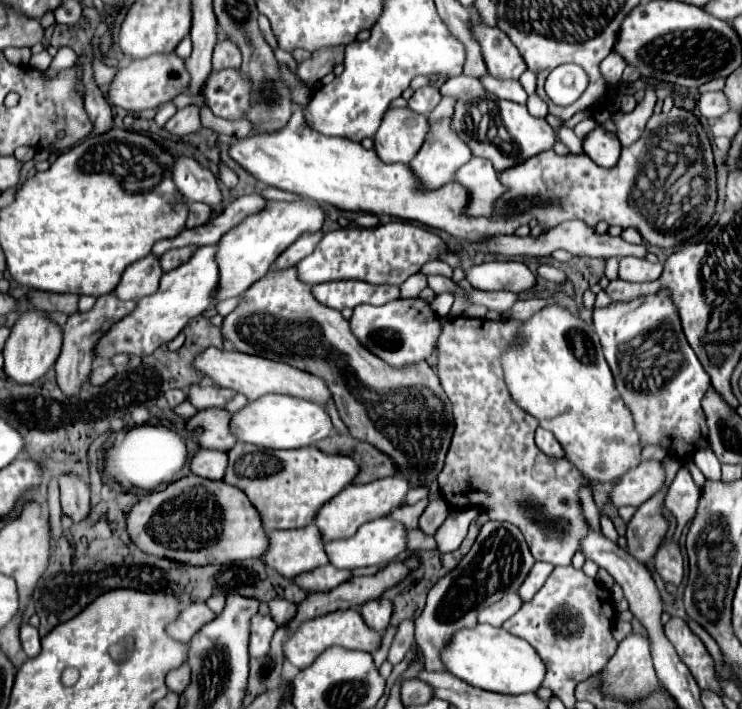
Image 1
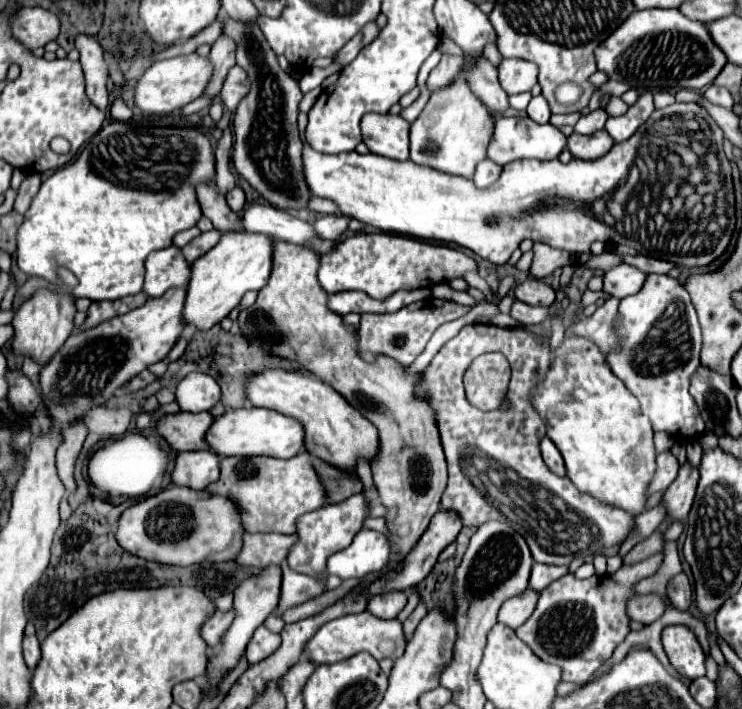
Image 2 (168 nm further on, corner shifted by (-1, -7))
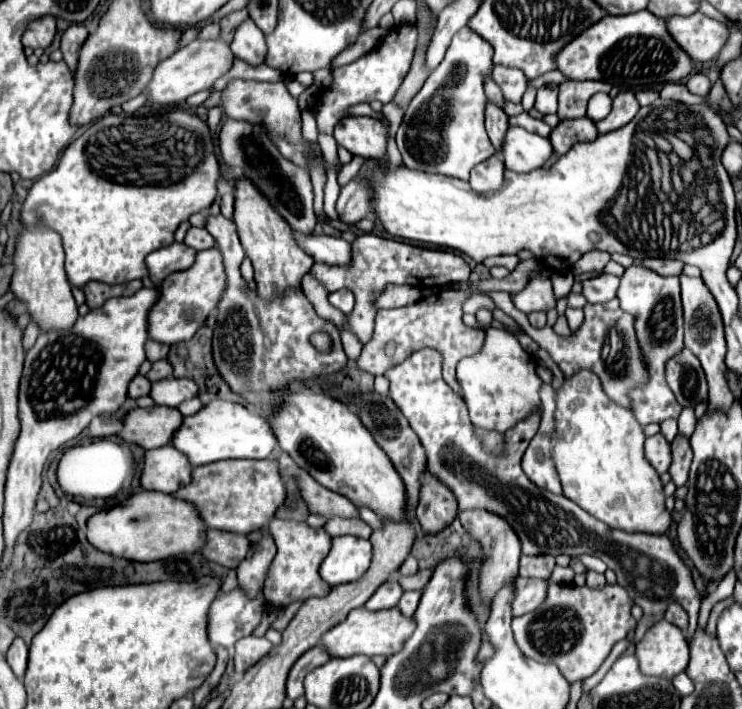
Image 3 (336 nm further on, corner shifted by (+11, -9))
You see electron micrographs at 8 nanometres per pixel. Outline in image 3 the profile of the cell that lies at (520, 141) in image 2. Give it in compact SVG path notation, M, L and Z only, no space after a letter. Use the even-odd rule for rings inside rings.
M510 127L500 149L504 167L518 173L528 173L542 167L552 153L554 151L548 139L522 127Z

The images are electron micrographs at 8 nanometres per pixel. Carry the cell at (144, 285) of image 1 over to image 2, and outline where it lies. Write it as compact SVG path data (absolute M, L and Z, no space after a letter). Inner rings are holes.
M176 245L154 251L146 259L144 291L150 297L160 297L166 289L184 287L190 281L190 263Z

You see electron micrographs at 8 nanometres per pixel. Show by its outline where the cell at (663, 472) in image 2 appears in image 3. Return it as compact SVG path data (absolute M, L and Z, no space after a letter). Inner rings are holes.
M658 433L654 437L648 437L644 449L646 449L648 463L658 471L658 475L666 473L668 467L670 467L670 445L662 437L662 433Z

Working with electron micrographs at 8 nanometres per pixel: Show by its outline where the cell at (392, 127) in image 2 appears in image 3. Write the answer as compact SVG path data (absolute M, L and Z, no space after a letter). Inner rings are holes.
M346 117L340 125L336 125L334 139L352 155L378 159L388 155L388 133L388 127L372 117Z

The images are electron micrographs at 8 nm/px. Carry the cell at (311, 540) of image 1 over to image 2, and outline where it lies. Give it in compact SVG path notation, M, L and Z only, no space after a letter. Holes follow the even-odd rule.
M244 533L242 549L236 555L236 563L244 567L264 569L272 563L282 563L296 543L296 535L280 535L280 533Z

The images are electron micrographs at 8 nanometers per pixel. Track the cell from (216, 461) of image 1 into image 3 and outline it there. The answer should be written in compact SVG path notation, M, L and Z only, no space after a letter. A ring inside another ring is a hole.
M174 445L146 451L142 469L142 487L148 491L176 493L192 481L192 465Z

